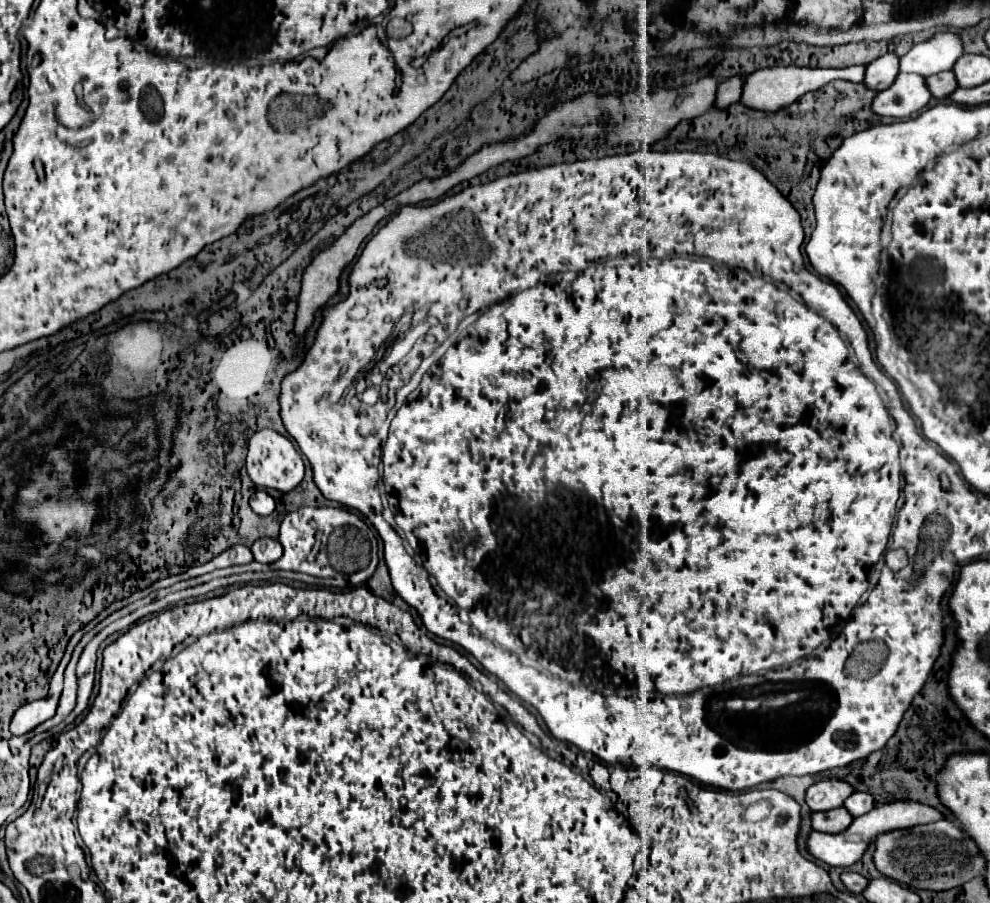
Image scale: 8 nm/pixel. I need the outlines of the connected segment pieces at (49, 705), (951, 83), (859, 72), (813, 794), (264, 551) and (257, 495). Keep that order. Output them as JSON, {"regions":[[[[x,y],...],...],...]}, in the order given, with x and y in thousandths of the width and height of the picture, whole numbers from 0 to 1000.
{"regions":[[[[85,693],[81,700],[77,700],[71,711],[69,711],[69,718],[67,718],[67,724],[59,738],[59,742],[55,744],[55,749],[51,751],[51,769],[44,773],[44,775],[34,775],[30,780],[24,780],[22,784],[16,786],[12,800],[10,800],[10,811],[14,815],[20,815],[20,813],[26,813],[30,808],[34,808],[38,802],[46,800],[48,795],[53,795],[57,791],[57,784],[59,784],[59,775],[61,775],[61,769],[63,769],[63,762],[65,762],[65,740],[67,735],[71,733],[71,726],[73,726],[73,720],[77,715],[77,711],[89,700],[93,698],[93,693]]],[[[956,80],[956,82],[947,82],[947,84],[939,84],[935,86],[935,93],[941,102],[943,109],[952,111],[952,109],[958,109],[966,97],[968,97],[968,91],[966,91],[966,84],[962,80]]],[[[780,73],[780,75],[770,75],[760,80],[754,86],[754,95],[749,102],[747,113],[756,120],[762,122],[772,122],[772,124],[782,124],[786,120],[792,120],[800,115],[806,106],[828,100],[840,89],[857,89],[857,91],[871,91],[875,82],[875,73],[857,73],[857,75],[808,75],[808,73]]],[[[828,864],[824,868],[820,868],[814,877],[814,890],[818,893],[818,897],[826,899],[826,897],[842,897],[853,893],[853,886],[863,877],[863,873],[853,866],[853,864]]],[[[261,596],[255,602],[255,614],[257,614],[259,622],[275,625],[285,616],[285,611],[287,611],[285,602],[281,598],[277,598],[277,596]]],[[[259,543],[259,545],[255,547],[255,551],[253,551],[253,560],[259,565],[259,569],[263,569],[263,571],[271,571],[271,569],[277,567],[279,556],[277,556],[277,551],[275,551],[271,545],[267,545],[267,543]]]]}

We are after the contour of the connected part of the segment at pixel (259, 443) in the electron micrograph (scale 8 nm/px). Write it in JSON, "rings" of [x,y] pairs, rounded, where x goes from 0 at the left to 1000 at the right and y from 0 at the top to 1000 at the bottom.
{"rings":[[[263,476],[251,487],[248,518],[251,518],[251,525],[257,536],[285,545],[299,540],[307,529],[305,503],[297,496],[297,492],[289,483],[285,483],[277,476]]]}

